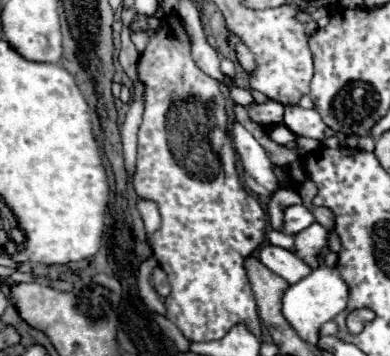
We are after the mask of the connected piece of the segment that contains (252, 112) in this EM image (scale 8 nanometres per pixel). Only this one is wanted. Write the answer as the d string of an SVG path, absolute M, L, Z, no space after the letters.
M270 101L270 103L264 103L264 105L250 103L246 109L248 109L250 119L254 123L258 123L260 127L264 127L264 129L280 125L282 117L284 117L284 105L276 103L276 101Z

